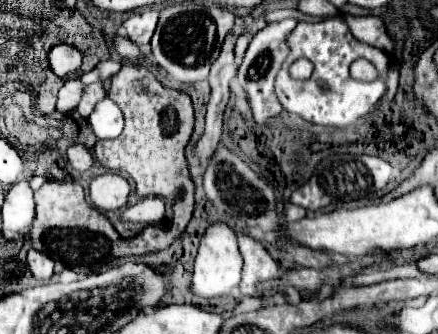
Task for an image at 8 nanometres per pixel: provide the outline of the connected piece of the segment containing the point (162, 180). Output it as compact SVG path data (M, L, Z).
M123 63L121 71L111 79L109 99L119 105L125 115L125 129L117 139L97 141L93 149L99 149L99 163L111 171L125 171L133 175L137 195L149 197L175 197L179 189L183 189L183 199L175 201L173 205L173 231L159 233L159 227L145 227L141 231L143 245L137 249L137 255L147 255L153 251L163 251L171 247L175 239L181 237L185 231L191 213L193 213L193 181L189 173L189 163L185 157L185 147L193 133L193 105L191 97L163 87L153 73L145 65L127 65Z

